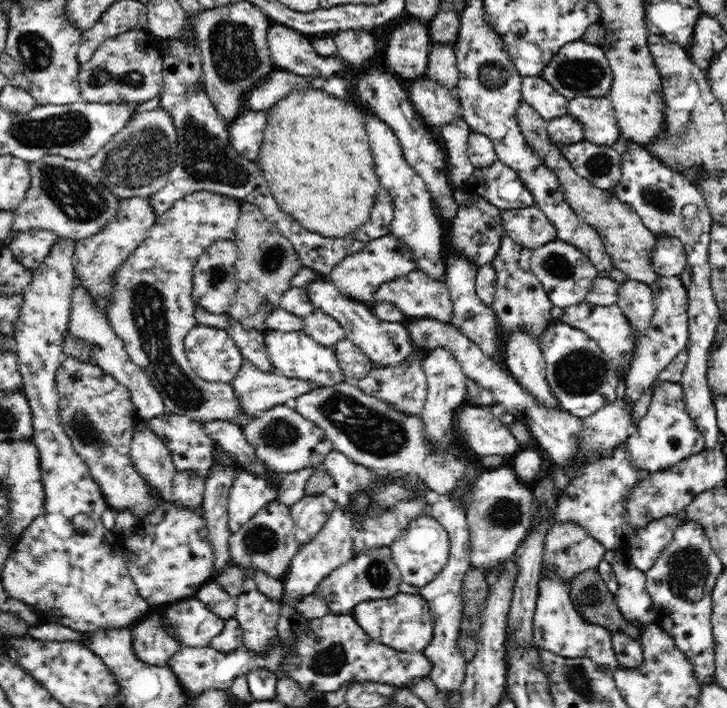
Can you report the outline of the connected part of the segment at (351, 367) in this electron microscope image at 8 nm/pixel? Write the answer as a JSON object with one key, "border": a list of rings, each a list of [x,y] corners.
{"border":[[[344,338],[334,346],[335,355],[350,381],[364,378],[376,367],[353,341]]]}

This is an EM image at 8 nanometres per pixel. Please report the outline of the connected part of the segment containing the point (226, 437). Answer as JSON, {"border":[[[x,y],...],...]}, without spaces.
{"border":[[[210,420],[203,423],[204,431],[214,439],[222,450],[234,453],[242,463],[242,471],[266,473],[267,468],[257,460],[252,445],[245,439],[240,426],[226,420]]]}

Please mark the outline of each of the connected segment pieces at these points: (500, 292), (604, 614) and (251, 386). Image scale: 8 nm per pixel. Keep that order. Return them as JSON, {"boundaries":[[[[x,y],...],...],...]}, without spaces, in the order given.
{"boundaries":[[[[508,236],[503,237],[499,254],[490,262],[497,271],[496,291],[491,307],[496,319],[503,328],[503,333],[510,330],[525,330],[536,341],[540,341],[540,336],[550,326],[554,326],[559,322],[556,321],[554,303],[550,301],[544,286],[530,269],[530,256],[532,256],[531,248],[524,248]]],[[[584,569],[568,583],[569,596],[584,620],[602,625],[613,634],[626,633],[633,640],[641,638],[641,628],[634,627],[623,618],[598,569]]],[[[245,358],[242,370],[232,380],[231,385],[236,391],[236,396],[241,406],[241,412],[238,414],[254,416],[259,415],[261,412],[266,412],[269,408],[277,404],[287,404],[294,409],[294,402],[298,396],[302,396],[317,387],[315,384],[306,382],[305,380],[288,378],[287,376],[278,374],[278,372],[261,371]]]]}

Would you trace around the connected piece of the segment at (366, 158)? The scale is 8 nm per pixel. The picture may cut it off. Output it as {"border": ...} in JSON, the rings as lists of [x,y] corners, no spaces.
{"border":[[[306,86],[301,90],[293,90],[281,97],[276,104],[269,108],[269,114],[263,130],[263,141],[261,142],[261,150],[259,156],[254,160],[260,168],[264,179],[268,182],[269,190],[274,199],[277,201],[279,208],[289,216],[299,221],[299,224],[307,228],[308,231],[320,233],[325,237],[345,237],[348,233],[356,230],[358,226],[365,224],[372,214],[372,206],[374,205],[376,195],[382,190],[380,180],[374,171],[374,158],[372,155],[370,140],[365,127],[365,120],[359,107],[348,101],[347,98],[334,96],[327,93],[319,86]]]}

